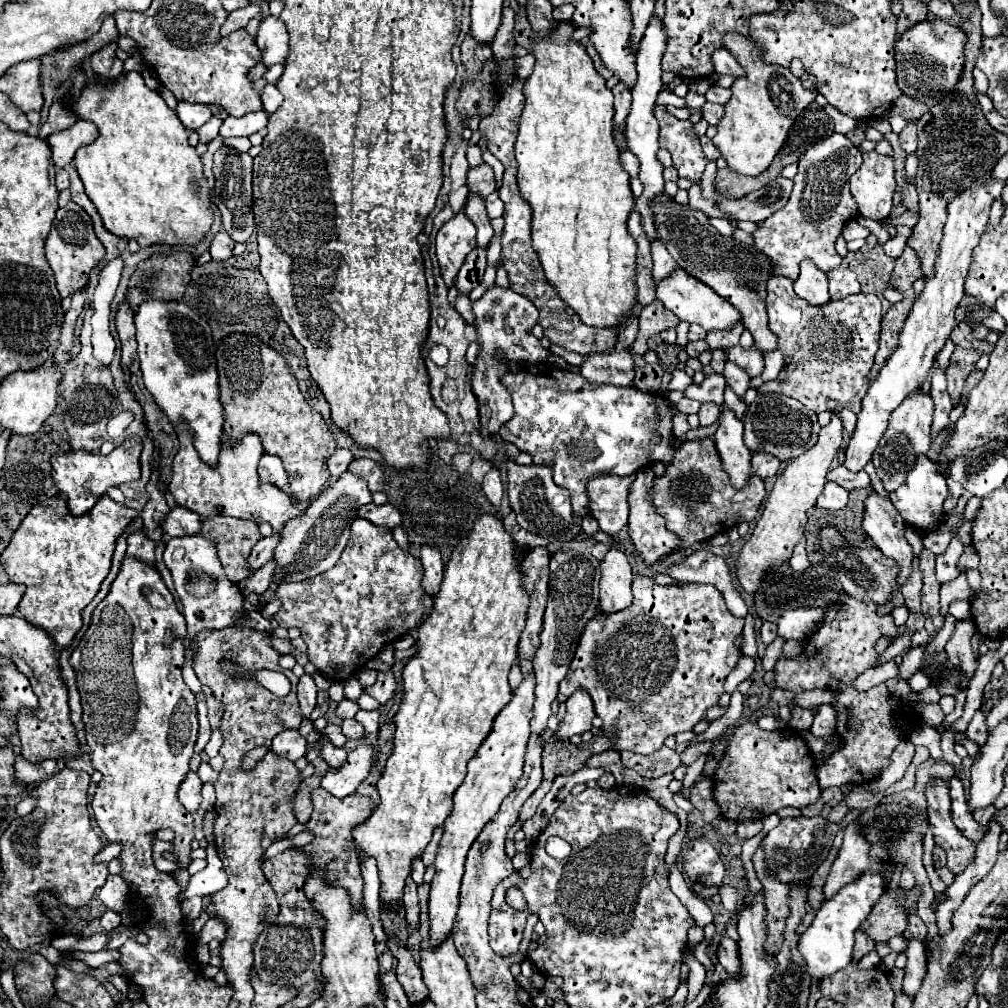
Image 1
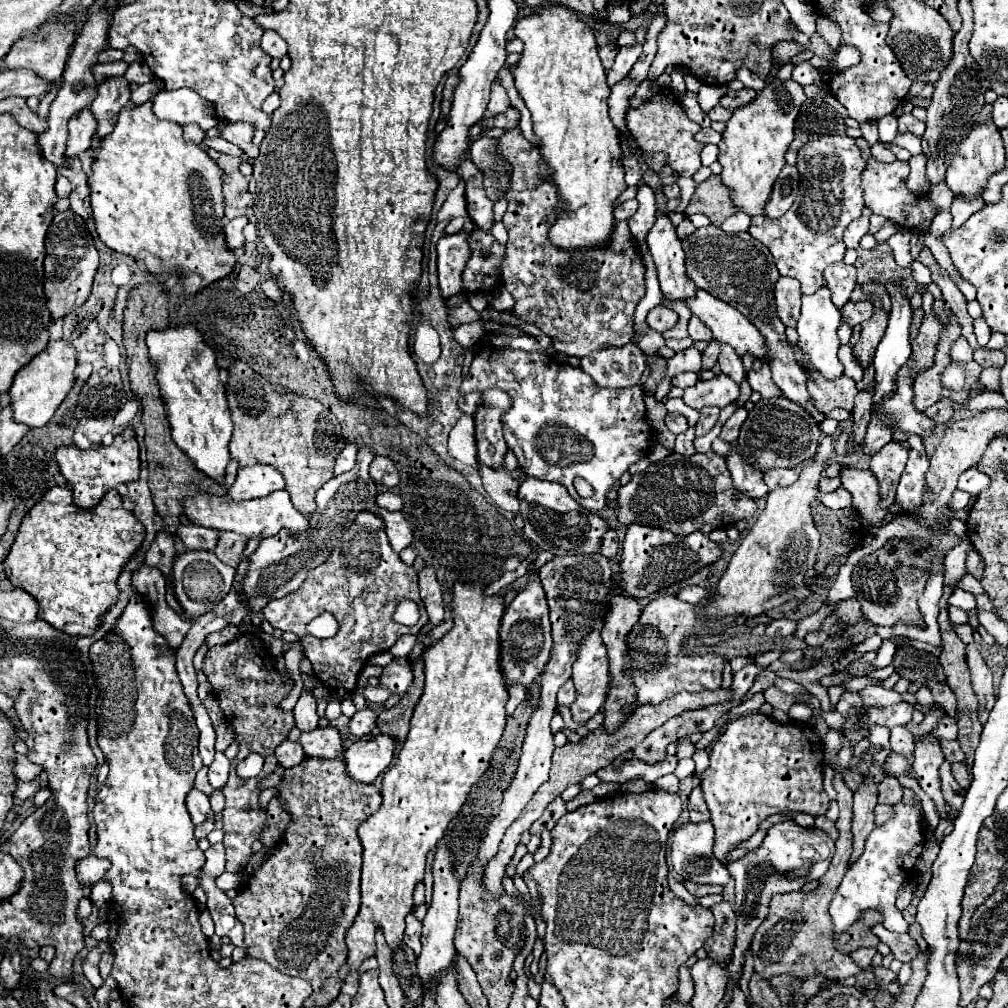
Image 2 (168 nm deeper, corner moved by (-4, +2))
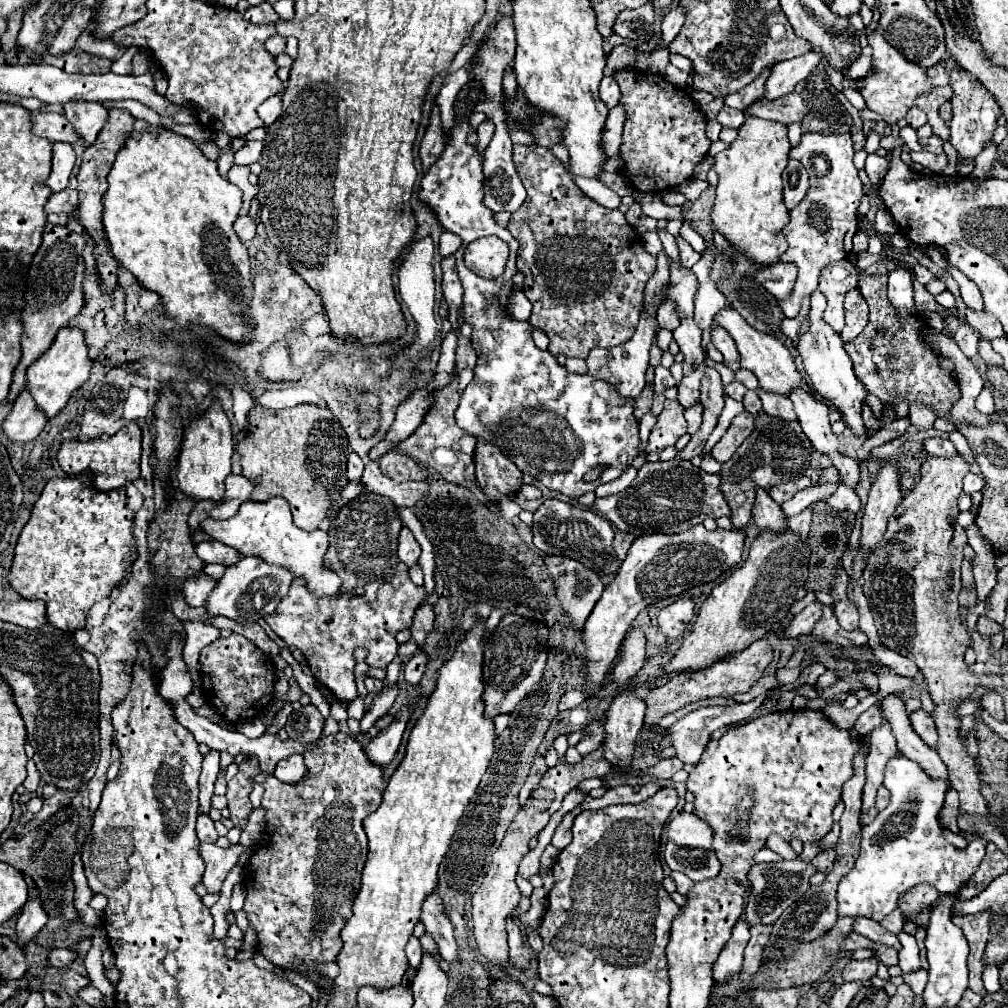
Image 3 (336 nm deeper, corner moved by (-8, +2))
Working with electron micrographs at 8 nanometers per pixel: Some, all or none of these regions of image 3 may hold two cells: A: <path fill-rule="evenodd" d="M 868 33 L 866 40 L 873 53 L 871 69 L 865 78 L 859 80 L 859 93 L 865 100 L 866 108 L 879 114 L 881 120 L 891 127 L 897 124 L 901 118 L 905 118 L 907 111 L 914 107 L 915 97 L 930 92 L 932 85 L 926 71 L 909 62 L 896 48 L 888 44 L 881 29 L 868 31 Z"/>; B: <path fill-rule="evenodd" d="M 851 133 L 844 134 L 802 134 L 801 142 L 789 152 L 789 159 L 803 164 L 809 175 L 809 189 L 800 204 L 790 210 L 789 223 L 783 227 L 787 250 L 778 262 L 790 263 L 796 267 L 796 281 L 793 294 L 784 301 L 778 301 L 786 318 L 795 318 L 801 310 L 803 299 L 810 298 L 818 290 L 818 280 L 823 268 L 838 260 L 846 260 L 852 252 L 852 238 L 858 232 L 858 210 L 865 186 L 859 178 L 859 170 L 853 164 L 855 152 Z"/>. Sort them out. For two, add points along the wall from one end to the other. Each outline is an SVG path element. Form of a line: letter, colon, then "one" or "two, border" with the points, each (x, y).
A: one
B: one

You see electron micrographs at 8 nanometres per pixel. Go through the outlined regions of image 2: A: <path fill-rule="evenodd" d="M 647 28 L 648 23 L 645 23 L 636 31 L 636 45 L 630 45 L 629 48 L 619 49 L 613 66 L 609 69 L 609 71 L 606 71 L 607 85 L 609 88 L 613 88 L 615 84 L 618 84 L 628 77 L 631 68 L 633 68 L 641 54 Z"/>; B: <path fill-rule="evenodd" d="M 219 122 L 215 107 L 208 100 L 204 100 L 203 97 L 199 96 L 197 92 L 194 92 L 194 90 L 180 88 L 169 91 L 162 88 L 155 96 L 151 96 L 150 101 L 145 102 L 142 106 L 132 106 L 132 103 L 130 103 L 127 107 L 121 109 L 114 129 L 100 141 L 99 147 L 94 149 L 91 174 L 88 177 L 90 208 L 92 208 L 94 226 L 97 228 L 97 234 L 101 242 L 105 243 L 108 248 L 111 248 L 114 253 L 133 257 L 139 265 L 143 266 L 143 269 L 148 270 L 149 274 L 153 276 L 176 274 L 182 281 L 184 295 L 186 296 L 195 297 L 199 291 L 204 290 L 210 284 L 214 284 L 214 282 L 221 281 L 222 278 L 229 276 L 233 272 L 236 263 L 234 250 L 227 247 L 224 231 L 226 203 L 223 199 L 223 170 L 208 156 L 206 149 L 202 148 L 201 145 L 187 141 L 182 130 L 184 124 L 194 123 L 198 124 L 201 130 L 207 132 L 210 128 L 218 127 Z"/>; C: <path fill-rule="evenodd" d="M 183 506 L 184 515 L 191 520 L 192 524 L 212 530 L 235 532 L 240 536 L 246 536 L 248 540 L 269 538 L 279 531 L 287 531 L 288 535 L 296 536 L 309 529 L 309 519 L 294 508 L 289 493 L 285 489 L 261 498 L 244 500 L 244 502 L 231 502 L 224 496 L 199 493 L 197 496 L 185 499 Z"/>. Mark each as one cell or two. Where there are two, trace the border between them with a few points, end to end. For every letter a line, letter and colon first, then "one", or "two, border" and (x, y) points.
A: one
B: two, border (150, 100), (152, 111), (160, 119), (174, 121), (181, 127)
C: one

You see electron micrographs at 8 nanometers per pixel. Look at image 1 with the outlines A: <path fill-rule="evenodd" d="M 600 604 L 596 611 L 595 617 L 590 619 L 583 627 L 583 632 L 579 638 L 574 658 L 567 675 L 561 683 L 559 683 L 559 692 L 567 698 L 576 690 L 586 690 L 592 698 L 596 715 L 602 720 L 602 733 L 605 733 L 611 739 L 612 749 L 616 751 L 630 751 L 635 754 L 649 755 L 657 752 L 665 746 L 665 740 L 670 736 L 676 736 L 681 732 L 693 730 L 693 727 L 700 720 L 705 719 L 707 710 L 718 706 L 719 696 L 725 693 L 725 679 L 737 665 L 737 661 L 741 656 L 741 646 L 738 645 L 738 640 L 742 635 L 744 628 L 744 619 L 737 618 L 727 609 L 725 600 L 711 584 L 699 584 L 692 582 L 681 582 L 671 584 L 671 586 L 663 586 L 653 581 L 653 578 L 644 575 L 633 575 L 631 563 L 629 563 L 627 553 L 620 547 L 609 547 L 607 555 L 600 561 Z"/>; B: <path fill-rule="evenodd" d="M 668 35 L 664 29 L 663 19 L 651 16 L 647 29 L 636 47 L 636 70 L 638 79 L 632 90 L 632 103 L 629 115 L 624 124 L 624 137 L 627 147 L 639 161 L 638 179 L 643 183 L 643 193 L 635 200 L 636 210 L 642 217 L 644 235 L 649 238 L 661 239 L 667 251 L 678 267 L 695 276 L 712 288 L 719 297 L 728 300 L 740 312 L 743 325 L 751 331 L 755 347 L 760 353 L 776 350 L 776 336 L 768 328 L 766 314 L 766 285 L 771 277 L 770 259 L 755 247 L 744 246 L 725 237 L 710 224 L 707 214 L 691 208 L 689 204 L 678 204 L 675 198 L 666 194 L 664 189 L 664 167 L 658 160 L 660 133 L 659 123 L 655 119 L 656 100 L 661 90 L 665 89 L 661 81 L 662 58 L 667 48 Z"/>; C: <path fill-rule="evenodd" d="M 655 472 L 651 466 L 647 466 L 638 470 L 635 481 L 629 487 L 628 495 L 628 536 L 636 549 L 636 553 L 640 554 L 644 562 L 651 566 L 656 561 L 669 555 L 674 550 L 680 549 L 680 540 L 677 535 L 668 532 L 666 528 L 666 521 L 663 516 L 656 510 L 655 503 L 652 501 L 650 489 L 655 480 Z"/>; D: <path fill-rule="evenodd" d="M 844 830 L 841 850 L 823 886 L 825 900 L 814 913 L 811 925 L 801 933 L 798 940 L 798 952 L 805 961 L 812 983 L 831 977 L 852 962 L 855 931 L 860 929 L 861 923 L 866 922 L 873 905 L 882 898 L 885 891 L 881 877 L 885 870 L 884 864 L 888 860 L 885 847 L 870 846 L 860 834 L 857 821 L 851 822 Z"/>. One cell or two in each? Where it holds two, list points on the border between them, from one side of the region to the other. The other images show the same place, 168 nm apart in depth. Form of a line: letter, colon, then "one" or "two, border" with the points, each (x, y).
A: two, border (634, 575), (631, 580), (632, 599), (625, 608), (611, 613), (605, 613), (598, 608)
B: two, border (663, 192), (659, 192), (649, 201), (653, 224), (658, 237)
C: one
D: two, border (870, 846), (871, 867), (825, 900)

